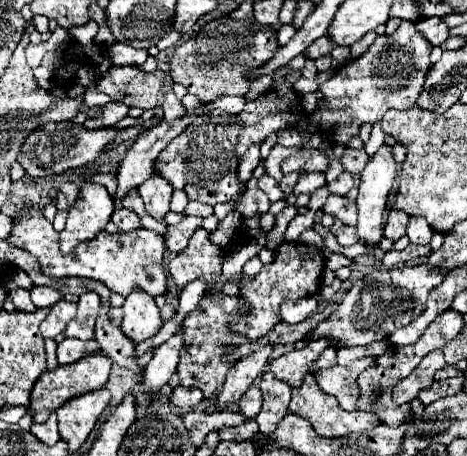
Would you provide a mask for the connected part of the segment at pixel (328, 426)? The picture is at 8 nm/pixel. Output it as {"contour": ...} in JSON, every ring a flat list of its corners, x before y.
{"contour":[[308,375,300,387,292,389,292,401,290,401,288,411,308,419,312,429,320,437,344,437,348,433,364,433,364,431,368,431,368,429,372,429,372,427,376,427,380,423,380,419,376,415,372,415,372,413,366,413,366,411,344,411,332,395,324,393,318,387,314,375]]}

